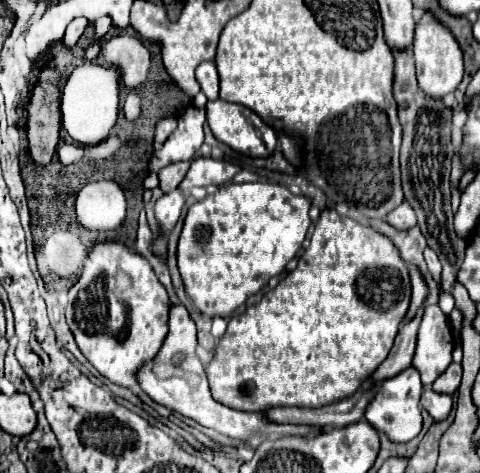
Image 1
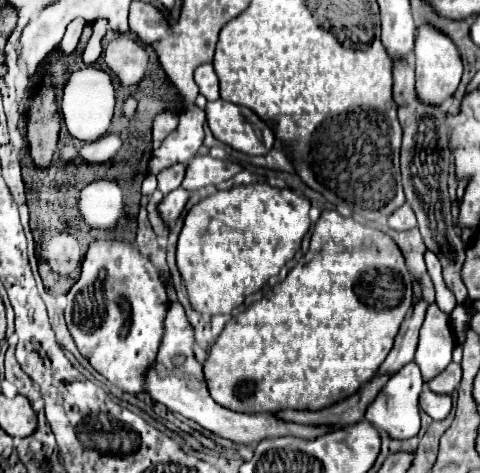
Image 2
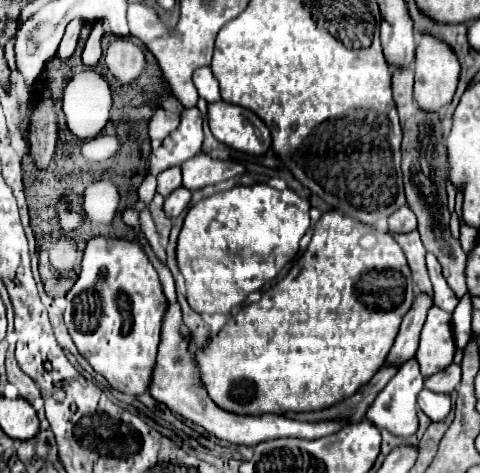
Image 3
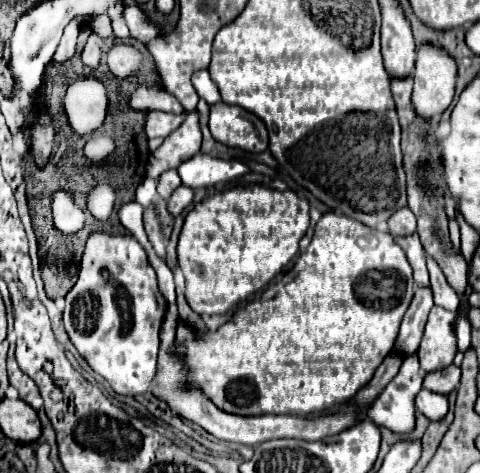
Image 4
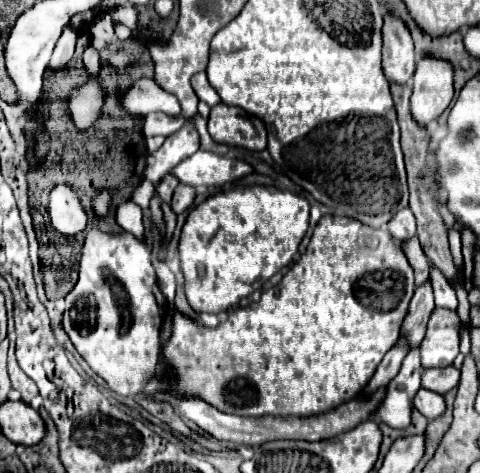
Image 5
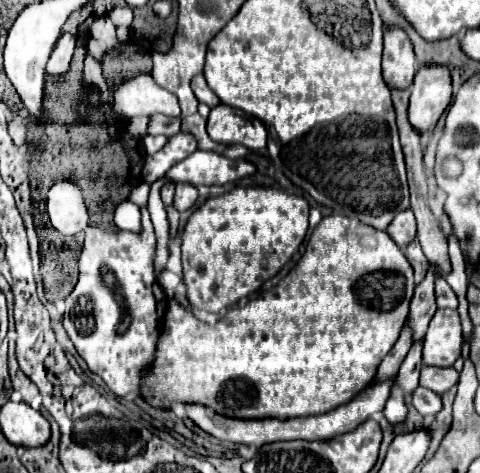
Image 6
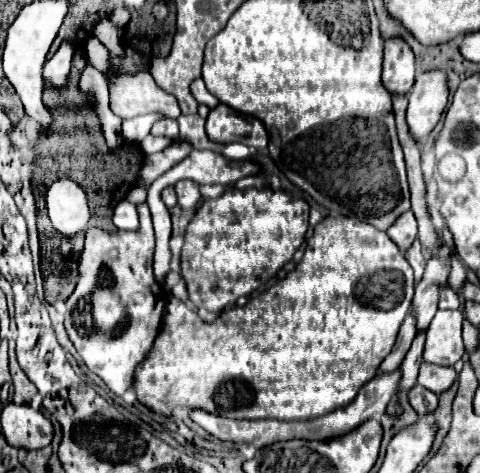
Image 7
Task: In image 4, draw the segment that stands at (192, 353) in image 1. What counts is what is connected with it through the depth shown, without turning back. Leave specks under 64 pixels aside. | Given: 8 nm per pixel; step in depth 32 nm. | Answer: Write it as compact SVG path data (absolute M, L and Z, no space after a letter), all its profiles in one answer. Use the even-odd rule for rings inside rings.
M130 202L124 204L120 208L120 222L132 232L132 236L142 244L142 248L148 254L149 262L155 269L158 279L158 285L162 294L168 300L168 310L164 316L164 324L160 330L160 354L158 354L158 370L156 370L156 386L154 386L154 396L160 398L162 402L166 402L170 406L172 412L184 416L186 420L202 426L206 432L210 432L212 436L216 436L218 440L228 440L228 442L236 442L236 444L246 444L246 446L258 446L266 440L274 440L274 438L300 438L300 440L322 440L326 436L334 436L346 428L350 428L352 424L356 424L358 420L366 418L366 412L360 412L354 406L342 406L332 414L320 416L320 418L300 418L300 416L274 416L274 414L264 414L264 416L236 416L236 414L228 414L220 408L216 408L212 404L212 400L208 400L204 396L204 392L200 392L200 388L196 388L196 384L190 382L188 376L188 366L184 364L184 356L182 354L174 354L174 342L176 342L176 328L180 322L178 316L178 306L176 306L176 285L174 275L168 267L164 259L161 259L155 253L152 245L146 238L144 226L142 226L143 207L138 202Z

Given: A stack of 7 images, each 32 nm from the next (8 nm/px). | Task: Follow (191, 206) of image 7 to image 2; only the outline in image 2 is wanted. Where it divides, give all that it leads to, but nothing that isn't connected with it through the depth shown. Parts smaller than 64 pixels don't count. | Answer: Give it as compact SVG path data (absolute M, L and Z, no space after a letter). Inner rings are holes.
M176 188L168 196L162 198L162 202L158 206L158 214L166 226L172 226L178 220L186 202L188 202L188 192L184 188Z

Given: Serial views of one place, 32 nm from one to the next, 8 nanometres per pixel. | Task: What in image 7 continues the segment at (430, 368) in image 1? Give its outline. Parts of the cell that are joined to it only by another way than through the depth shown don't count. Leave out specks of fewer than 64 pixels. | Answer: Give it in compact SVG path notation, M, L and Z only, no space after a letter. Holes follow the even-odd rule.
M438 310L426 330L424 362L454 366L462 354L462 314L458 310Z

